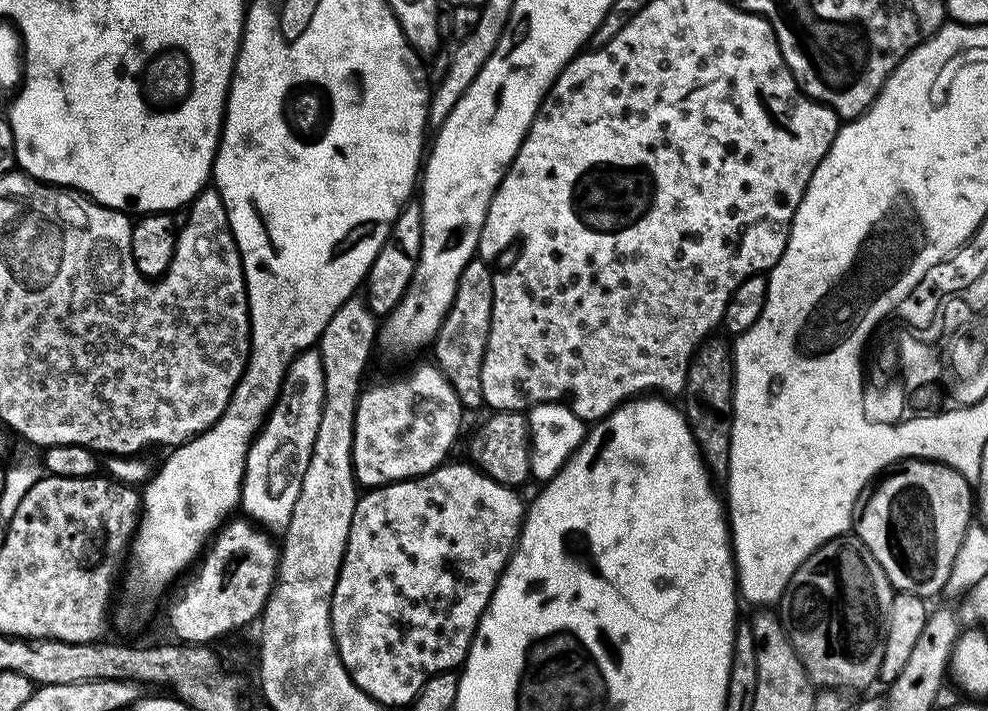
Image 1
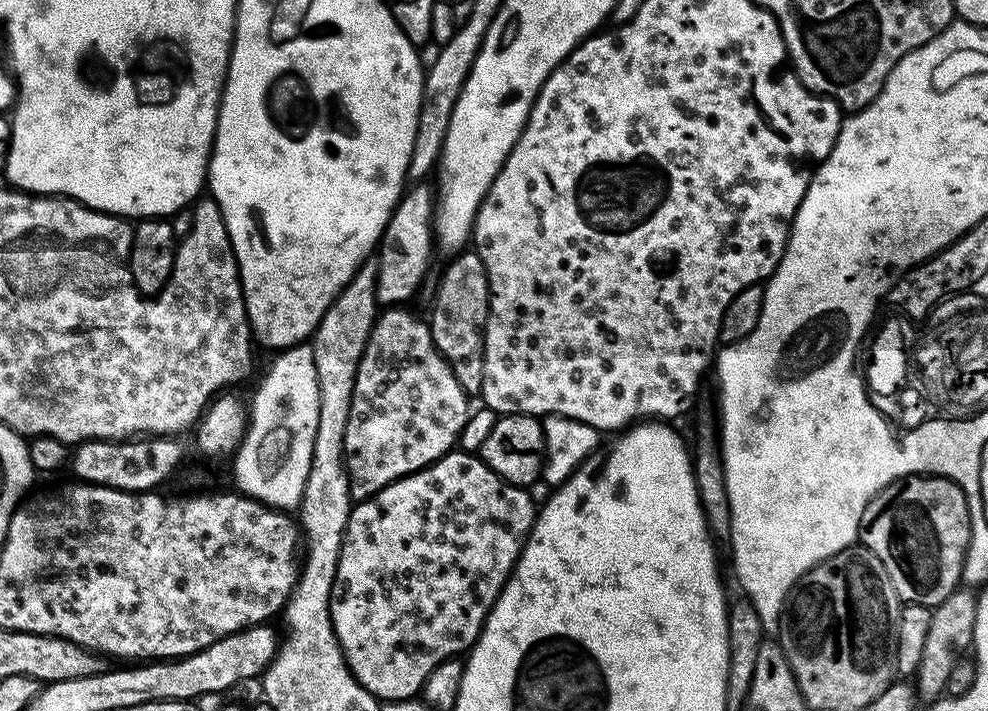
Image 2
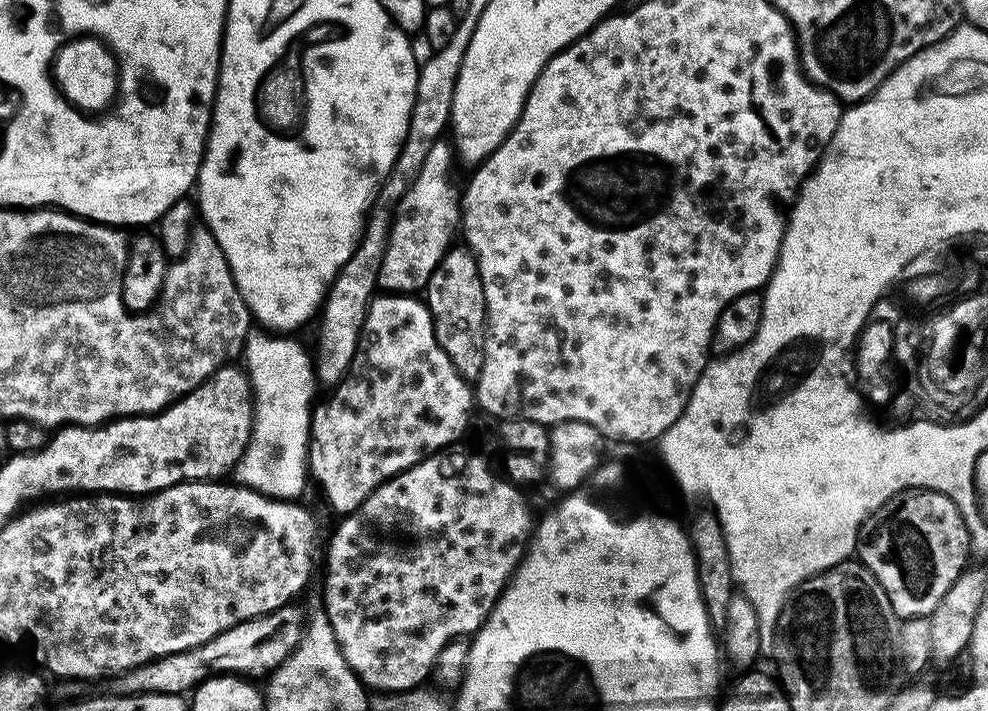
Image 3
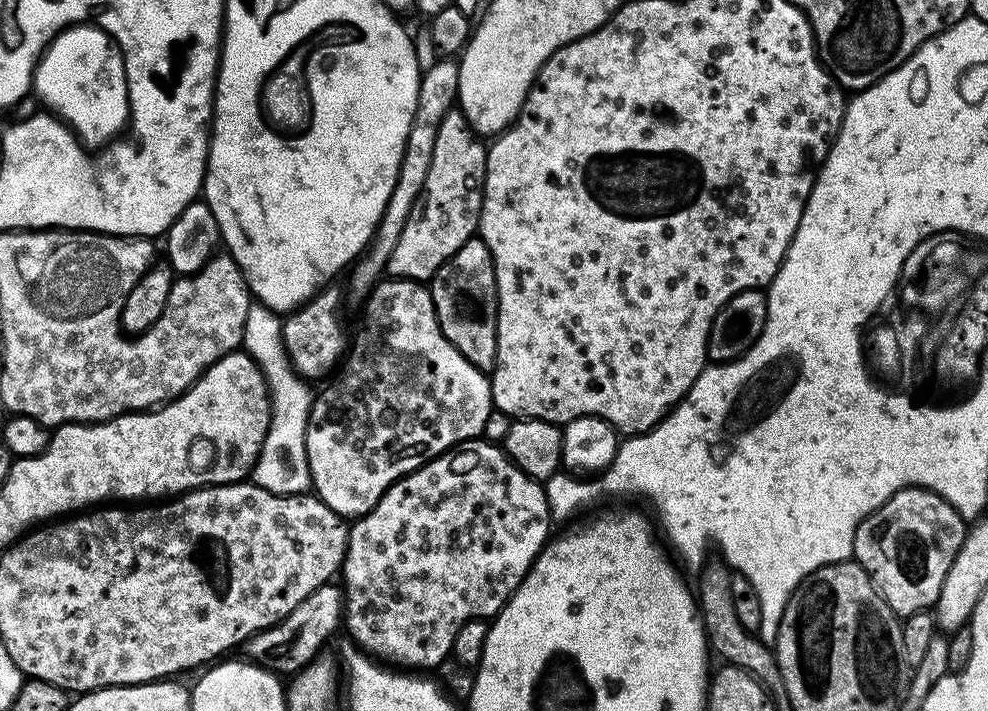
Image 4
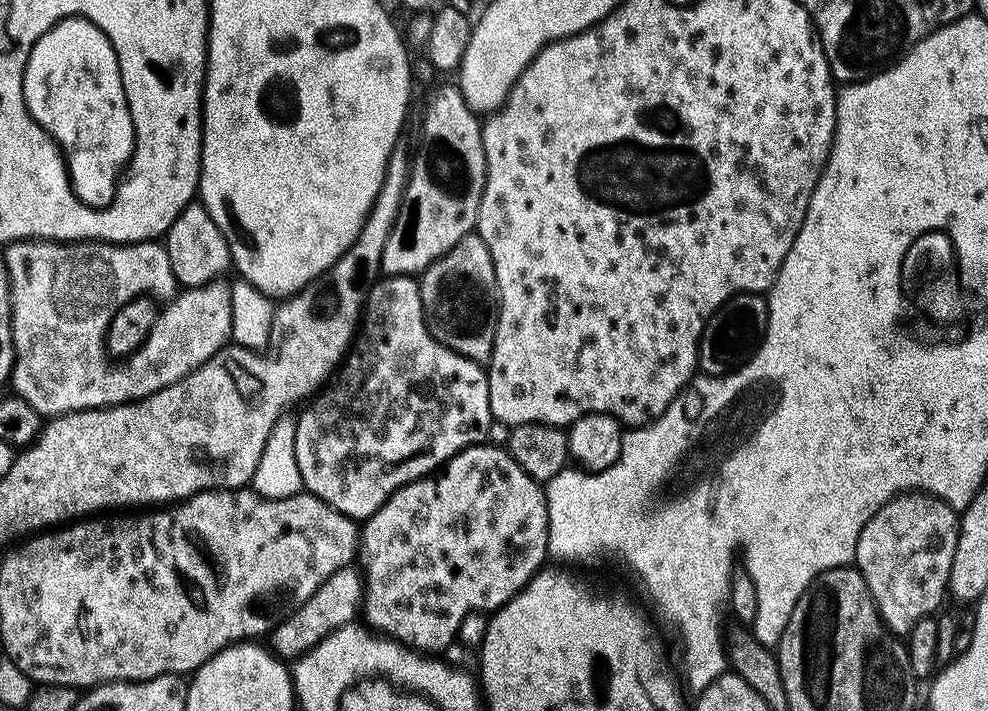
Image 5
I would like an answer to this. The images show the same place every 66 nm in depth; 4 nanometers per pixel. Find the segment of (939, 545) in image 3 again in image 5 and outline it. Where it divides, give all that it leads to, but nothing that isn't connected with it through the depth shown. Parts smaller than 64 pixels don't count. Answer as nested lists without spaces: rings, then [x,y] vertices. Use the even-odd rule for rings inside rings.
[[[896,494],[862,526],[862,534],[856,543],[855,567],[859,568],[866,586],[874,598],[880,617],[889,632],[904,638],[923,616],[931,616],[943,602],[948,592],[950,566],[954,562],[954,550],[958,546],[960,516],[957,509],[936,496],[927,494]]]

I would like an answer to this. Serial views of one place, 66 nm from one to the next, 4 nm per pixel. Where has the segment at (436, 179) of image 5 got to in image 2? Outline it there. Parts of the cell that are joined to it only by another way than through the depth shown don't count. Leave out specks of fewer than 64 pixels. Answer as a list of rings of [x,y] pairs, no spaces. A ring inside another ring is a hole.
[[[409,187],[392,212],[378,245],[380,264],[376,269],[376,303],[380,306],[404,306],[420,288],[434,253],[434,196],[424,188]]]

